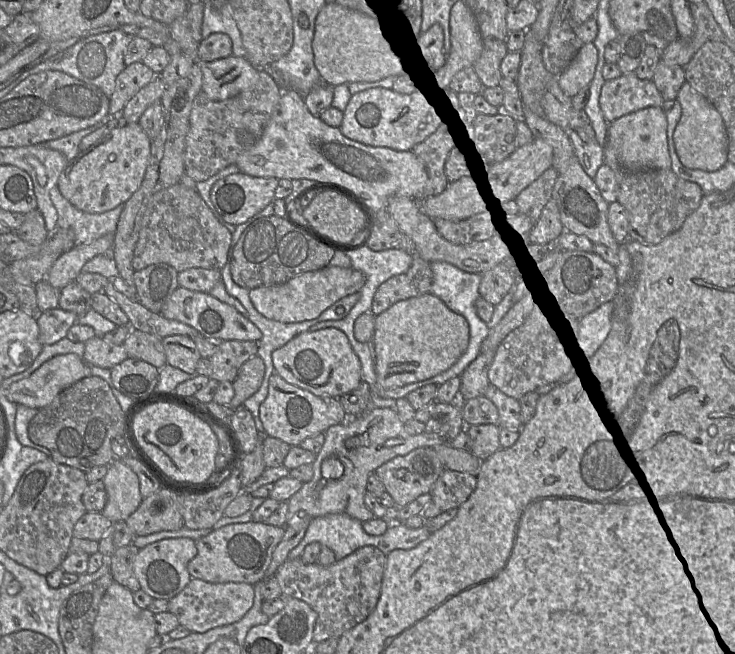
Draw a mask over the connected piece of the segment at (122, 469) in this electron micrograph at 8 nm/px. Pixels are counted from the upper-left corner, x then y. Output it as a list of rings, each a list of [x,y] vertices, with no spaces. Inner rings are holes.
[[[112,461],[107,465],[107,473],[102,479],[106,491],[106,503],[101,511],[110,523],[125,522],[126,519],[139,507],[142,496],[139,490],[139,480],[136,474],[119,461]]]

